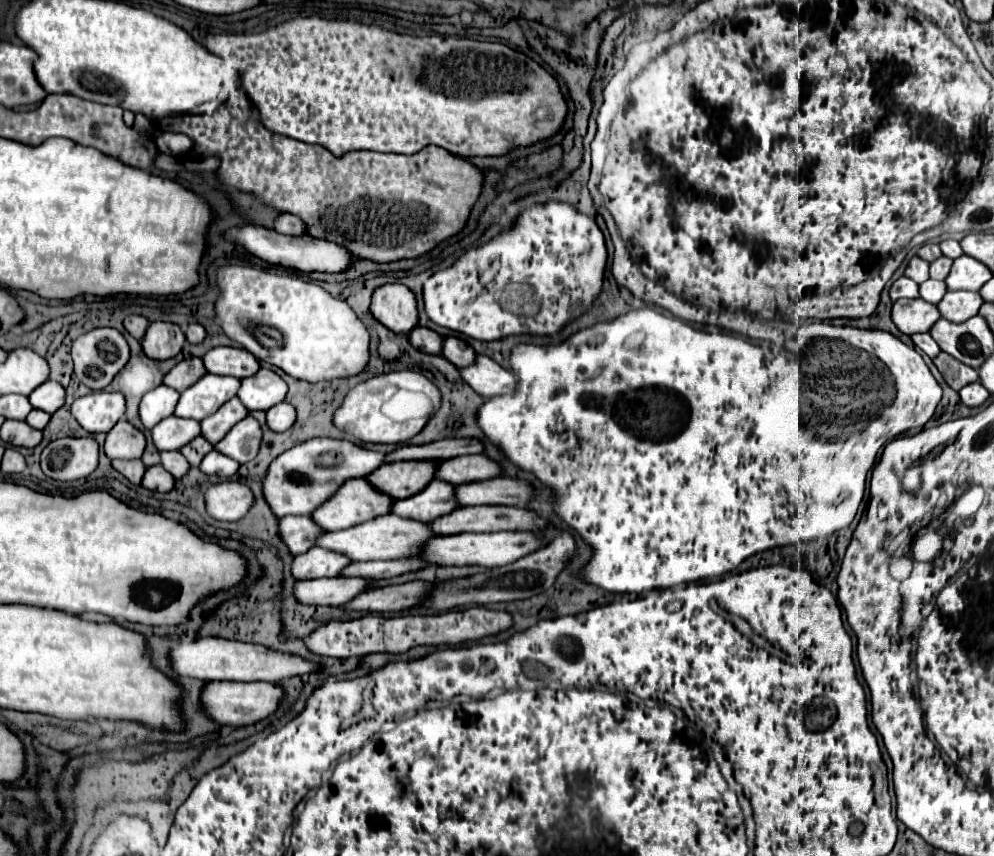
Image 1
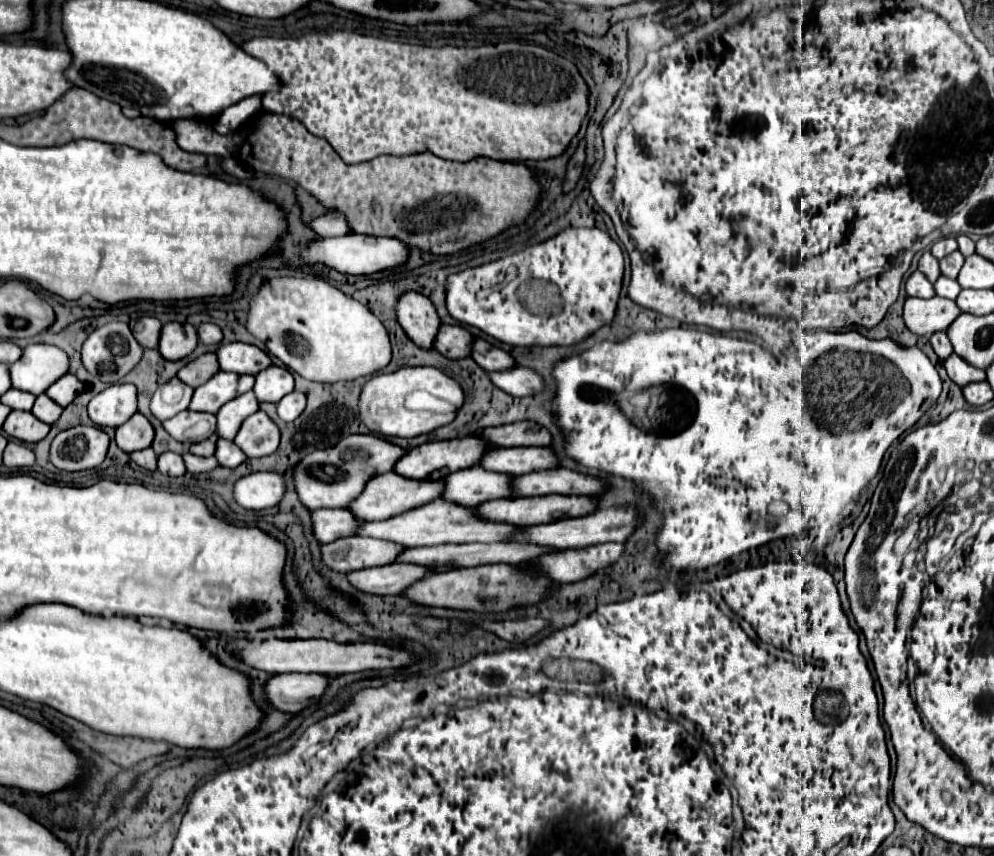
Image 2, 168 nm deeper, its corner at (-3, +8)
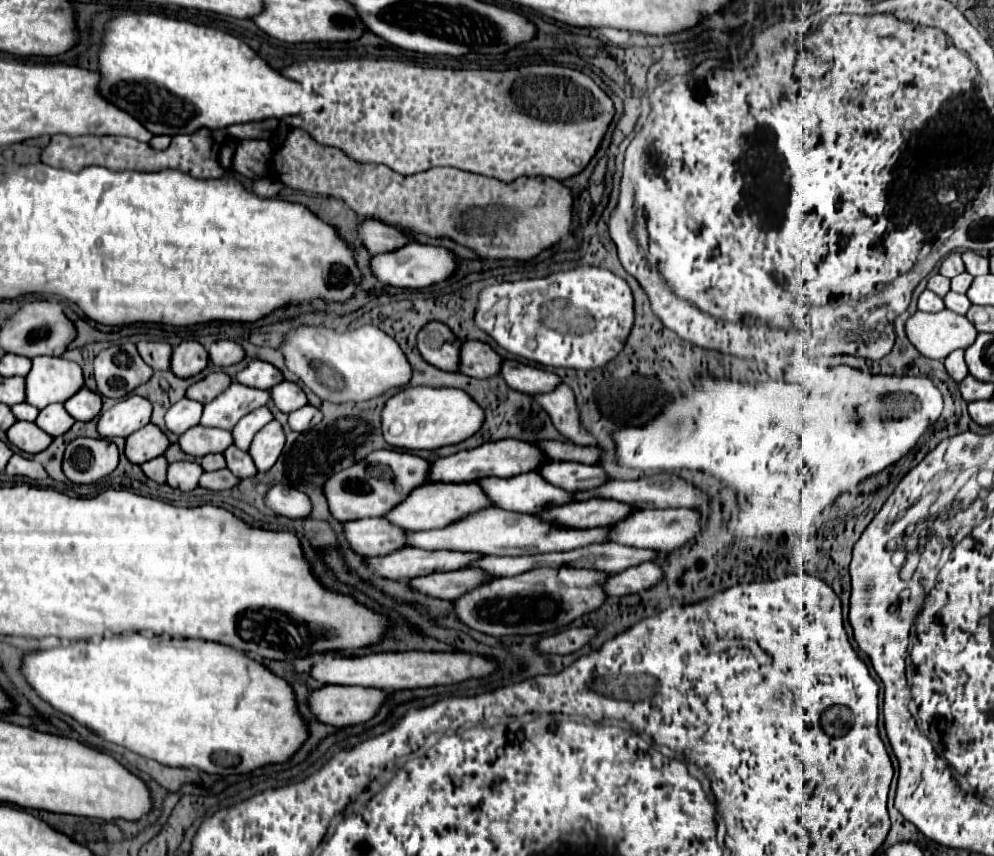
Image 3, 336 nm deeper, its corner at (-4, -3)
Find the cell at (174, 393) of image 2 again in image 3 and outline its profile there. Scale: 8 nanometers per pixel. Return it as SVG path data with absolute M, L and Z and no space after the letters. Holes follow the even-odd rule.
M182 398L180 402L176 402L176 406L172 406L166 414L166 428L174 434L184 434L186 430L194 428L200 424L200 416L202 416L202 404L200 402L192 402L188 398Z

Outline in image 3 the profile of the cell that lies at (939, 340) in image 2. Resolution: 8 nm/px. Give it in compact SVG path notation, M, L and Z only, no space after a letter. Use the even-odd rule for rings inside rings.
M964 350L952 352L952 354L944 360L944 366L946 366L948 374L950 374L956 382L962 382L962 380L968 376L968 366L966 366L966 362L964 362Z

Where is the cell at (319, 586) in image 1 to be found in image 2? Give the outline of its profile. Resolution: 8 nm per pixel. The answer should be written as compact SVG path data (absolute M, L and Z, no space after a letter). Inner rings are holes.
M391 563L391 565L351 571L351 573L347 573L347 581L357 591L363 591L363 593L399 595L405 587L409 587L415 581L419 581L425 573L429 573L427 567Z

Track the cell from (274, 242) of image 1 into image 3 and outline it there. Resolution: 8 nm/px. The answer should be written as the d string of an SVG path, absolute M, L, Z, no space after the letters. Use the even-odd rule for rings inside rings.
M412 242L396 252L378 254L372 258L374 274L382 282L390 286L400 286L400 288L426 288L432 284L440 284L448 280L456 272L456 268L458 268L458 260L454 252L442 246L428 246L428 244L418 244L418 242Z

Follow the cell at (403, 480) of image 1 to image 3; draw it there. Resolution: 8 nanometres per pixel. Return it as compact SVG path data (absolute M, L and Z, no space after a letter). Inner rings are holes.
M498 440L498 442L486 442L476 450L464 450L448 458L436 460L430 470L430 480L432 482L476 482L490 476L510 478L522 472L536 472L546 462L548 458L544 458L544 454L540 452L540 448L536 448L536 444L528 444L520 440Z

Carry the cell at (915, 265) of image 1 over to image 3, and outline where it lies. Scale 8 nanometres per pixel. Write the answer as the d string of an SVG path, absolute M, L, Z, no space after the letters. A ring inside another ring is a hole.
M934 274L930 280L928 280L928 290L932 290L934 294L938 294L940 298L944 298L950 290L950 280L940 276L940 274Z

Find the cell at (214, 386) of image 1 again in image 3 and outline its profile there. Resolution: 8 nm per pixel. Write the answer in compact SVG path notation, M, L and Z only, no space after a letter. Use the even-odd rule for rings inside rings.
M232 382L228 390L224 390L214 402L204 406L200 424L210 428L232 430L242 416L250 414L260 406L266 406L268 400L270 400L268 390L258 390L258 388Z

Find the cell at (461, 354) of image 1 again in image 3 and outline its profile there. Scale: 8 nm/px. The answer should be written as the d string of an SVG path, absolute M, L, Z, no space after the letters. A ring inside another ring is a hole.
M504 360L502 368L500 368L500 376L514 390L520 390L520 392L526 392L532 396L534 394L546 394L550 390L556 390L556 386L562 384L560 376L556 376L554 372L534 368L534 366L516 362L516 360Z

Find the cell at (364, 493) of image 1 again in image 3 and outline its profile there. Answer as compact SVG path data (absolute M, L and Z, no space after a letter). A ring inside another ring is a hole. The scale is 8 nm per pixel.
M430 482L424 484L420 488L416 488L406 500L404 504L396 506L390 514L386 514L386 518L408 530L408 532L418 532L418 530L436 530L442 526L450 526L470 514L476 514L480 510L492 508L494 504L490 502L490 498L486 496L486 492L482 490L482 486L478 486L478 482L466 482L466 484L444 484L444 482Z

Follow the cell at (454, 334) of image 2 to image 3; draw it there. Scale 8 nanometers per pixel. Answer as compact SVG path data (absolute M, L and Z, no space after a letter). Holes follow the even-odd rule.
M464 342L460 372L472 378L492 378L500 374L502 358L484 342Z

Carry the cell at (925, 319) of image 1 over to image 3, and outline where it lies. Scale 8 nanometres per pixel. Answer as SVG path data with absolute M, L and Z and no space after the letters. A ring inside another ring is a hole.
M918 310L906 322L906 334L922 356L942 362L950 352L972 346L978 330L966 316L952 310L936 314L924 314Z

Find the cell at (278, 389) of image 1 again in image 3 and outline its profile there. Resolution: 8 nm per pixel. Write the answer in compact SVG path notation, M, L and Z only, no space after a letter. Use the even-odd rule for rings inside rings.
M294 382L276 384L276 388L270 390L270 396L272 396L274 404L278 406L278 410L282 410L282 412L294 412L294 410L298 410L298 408L308 404L306 394Z

